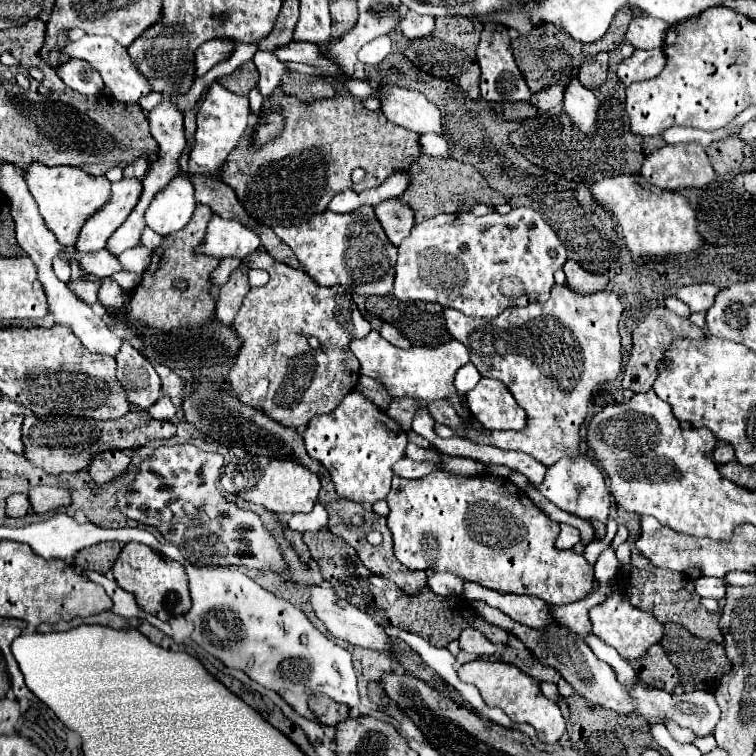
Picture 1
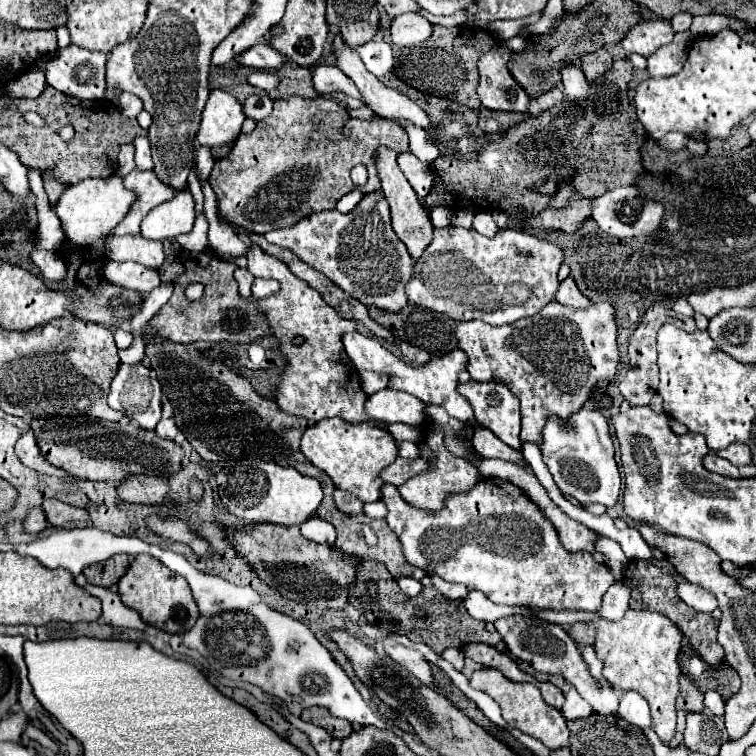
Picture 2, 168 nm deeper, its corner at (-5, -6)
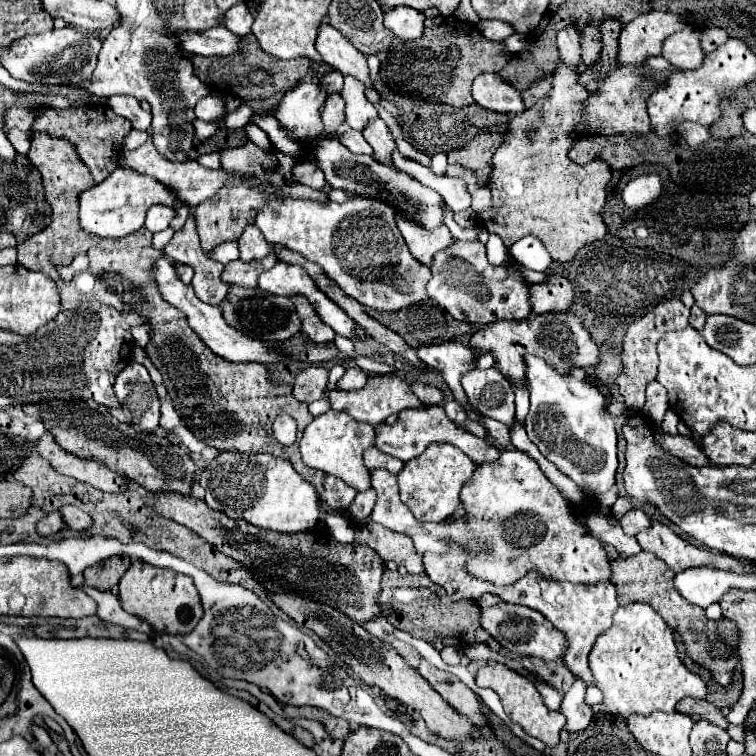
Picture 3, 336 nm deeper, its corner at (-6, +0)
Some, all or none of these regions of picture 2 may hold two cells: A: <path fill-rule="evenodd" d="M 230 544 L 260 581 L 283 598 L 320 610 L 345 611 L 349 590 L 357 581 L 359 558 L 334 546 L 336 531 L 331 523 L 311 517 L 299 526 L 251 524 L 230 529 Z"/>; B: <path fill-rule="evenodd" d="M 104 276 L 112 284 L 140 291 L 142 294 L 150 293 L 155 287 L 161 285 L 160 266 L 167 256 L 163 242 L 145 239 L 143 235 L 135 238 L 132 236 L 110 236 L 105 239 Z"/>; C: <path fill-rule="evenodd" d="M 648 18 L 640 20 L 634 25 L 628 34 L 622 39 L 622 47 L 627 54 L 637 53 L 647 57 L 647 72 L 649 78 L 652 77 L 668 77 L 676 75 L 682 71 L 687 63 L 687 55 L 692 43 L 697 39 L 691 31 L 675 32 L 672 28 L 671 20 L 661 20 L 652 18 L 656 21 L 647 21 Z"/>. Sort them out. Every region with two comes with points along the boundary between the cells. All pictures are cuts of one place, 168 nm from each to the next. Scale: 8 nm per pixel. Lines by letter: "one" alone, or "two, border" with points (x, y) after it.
A: two, border (299, 526), (300, 533), (309, 540), (333, 546)
B: two, border (106, 259), (111, 258), (118, 261), (131, 260), (145, 266), (152, 266), (158, 270)
C: two, border (675, 32), (669, 42), (660, 46), (647, 57)

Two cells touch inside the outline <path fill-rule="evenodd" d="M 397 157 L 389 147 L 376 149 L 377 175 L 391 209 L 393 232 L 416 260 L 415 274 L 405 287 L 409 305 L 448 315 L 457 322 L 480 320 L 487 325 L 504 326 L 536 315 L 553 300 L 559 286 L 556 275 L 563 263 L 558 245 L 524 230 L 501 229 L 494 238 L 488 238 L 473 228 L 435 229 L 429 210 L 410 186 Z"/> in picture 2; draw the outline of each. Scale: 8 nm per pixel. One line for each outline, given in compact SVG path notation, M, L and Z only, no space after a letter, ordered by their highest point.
M379 146L375 154L377 175L381 184L381 191L383 191L391 209L393 232L398 235L400 241L407 247L408 254L418 260L424 254L425 248L432 242L435 228L432 221L430 221L429 210L426 210L423 200L418 198L418 195L410 186L409 178L406 178L403 170L398 166L397 157L398 154L393 149Z
M447 227L441 229L435 229L433 234L433 239L430 245L424 250L424 254L421 255L415 263L415 274L411 279L411 282L407 283L405 287L405 292L407 292L407 297L409 299L409 305L419 305L422 308L432 310L435 313L441 313L443 315L448 315L449 319L453 319L457 322L468 322L472 320L480 320L487 325L492 326L504 326L515 323L523 317L531 317L531 315L536 315L538 311L542 310L544 306L547 306L553 300L553 295L556 293L559 286L558 279L556 278L559 267L563 263L563 252L558 245L555 243L545 241L537 236L527 233L524 230L515 229L501 229L498 230L494 238L488 238L484 235L478 233L473 228L464 229L463 227Z

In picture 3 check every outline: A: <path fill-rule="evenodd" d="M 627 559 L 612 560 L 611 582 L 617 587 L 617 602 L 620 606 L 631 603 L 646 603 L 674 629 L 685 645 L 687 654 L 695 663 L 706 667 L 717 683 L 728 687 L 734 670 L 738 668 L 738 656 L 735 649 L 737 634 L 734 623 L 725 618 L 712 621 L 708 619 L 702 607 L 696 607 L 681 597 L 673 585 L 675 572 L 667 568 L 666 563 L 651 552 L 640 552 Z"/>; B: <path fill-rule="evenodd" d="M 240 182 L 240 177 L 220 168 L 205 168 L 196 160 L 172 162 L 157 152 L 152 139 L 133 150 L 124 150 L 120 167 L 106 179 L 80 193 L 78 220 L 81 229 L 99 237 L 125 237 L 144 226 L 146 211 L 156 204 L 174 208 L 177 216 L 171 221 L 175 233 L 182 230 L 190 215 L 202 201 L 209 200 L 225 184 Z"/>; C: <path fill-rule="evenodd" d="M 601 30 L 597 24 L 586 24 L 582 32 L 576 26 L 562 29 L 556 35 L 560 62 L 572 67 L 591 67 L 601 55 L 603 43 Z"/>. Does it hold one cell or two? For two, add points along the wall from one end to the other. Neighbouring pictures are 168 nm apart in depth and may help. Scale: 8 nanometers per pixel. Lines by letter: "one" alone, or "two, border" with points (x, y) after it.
A: one
B: two, border (120, 166), (122, 165), (156, 178), (180, 202), (186, 205), (189, 210)
C: two, border (580, 32), (579, 49), (582, 64)

